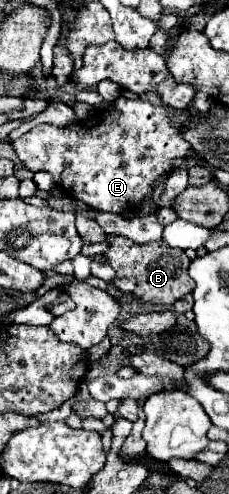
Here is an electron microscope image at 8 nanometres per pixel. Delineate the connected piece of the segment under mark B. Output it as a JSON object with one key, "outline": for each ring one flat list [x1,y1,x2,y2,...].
{"outline":[[107,235,107,241,111,243,111,247,105,251,105,255,109,259,109,265,117,271,115,287,123,293,133,293,145,303,171,305,193,291,195,281,191,281,191,275,187,273,191,259,185,255,183,249,173,249,163,241,139,245,121,235]]}

